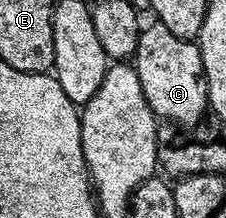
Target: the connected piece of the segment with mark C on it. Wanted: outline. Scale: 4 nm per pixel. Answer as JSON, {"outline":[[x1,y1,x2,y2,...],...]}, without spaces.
{"outline":[[161,24,149,27,140,32,133,64,137,79,141,79,141,91,145,91,145,99,156,118,184,127,195,127,204,120,203,116,208,116,205,67,194,40,173,35,169,27]]}

